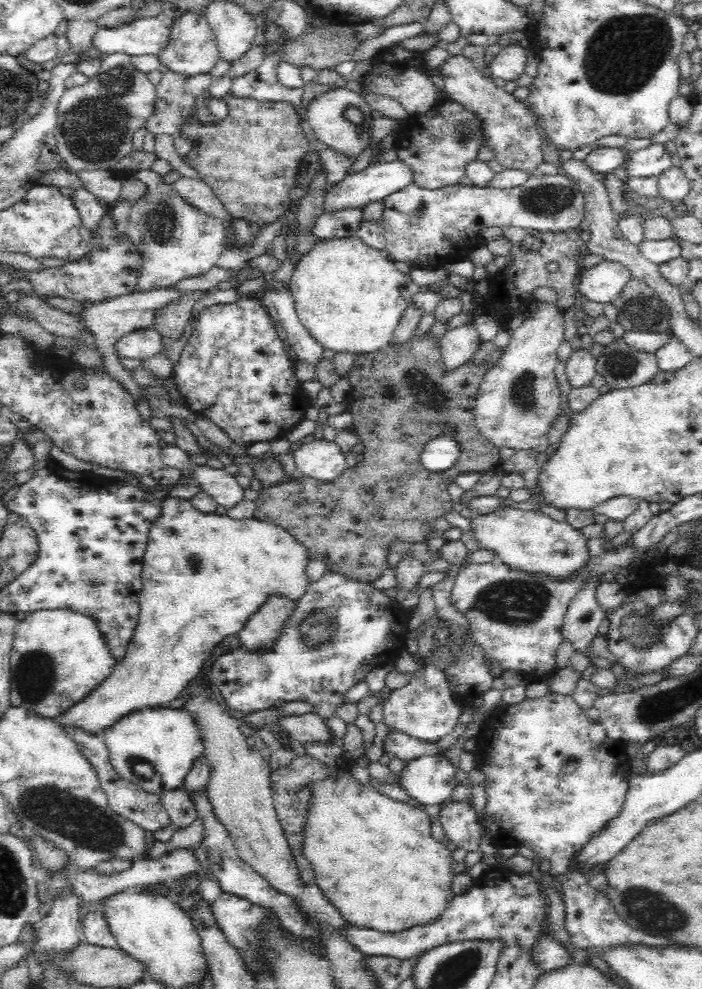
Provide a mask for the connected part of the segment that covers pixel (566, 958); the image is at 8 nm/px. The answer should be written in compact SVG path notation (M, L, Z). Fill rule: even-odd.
M542 935L539 938L538 944L533 948L533 959L538 968L546 973L574 964L574 958L570 956L570 952L550 935Z

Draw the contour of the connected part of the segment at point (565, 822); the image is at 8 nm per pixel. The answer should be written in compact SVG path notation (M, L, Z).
M549 691L546 696L535 700L523 699L496 710L483 721L477 747L487 793L483 815L479 818L467 800L443 802L438 815L445 841L467 852L478 851L482 840L481 829L484 829L494 847L526 846L540 860L550 862L549 874L562 874L572 866L589 840L598 836L606 824L619 815L625 803L630 759L623 755L624 750L616 755L611 753L612 748L618 748L618 742L608 738L601 723L589 718L571 695Z

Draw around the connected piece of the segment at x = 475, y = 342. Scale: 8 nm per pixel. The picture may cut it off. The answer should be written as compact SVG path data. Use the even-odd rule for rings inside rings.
M466 323L448 329L439 341L443 370L455 371L459 366L469 363L479 349L481 340L474 325Z

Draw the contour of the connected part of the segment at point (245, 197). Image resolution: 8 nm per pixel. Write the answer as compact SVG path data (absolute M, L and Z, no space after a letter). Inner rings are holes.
M227 93L223 97L229 107L226 119L217 121L214 125L204 125L190 118L182 126L182 134L188 138L196 138L195 147L183 157L185 163L193 168L199 178L207 184L226 211L234 220L243 220L264 227L286 214L290 204L290 190L296 186L296 178L300 178L302 159L310 154L312 148L300 126L301 115L290 102L257 102L252 98L235 98Z

